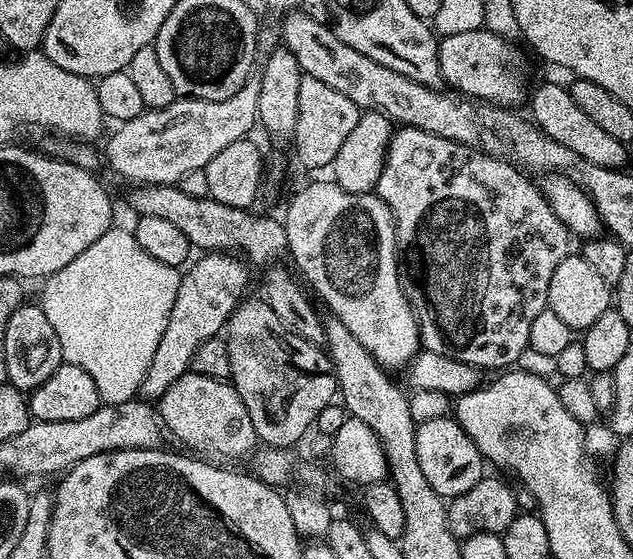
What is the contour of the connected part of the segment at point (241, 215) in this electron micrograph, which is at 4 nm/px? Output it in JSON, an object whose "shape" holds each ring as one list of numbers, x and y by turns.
{"shape":[[144,184,130,189,130,207,135,216,164,217,164,221,172,221,188,237,191,248,199,252,237,253,247,264,259,269,265,268,273,255,287,254,285,226,270,215,253,215,255,212,245,207,220,205,220,201,209,197,189,196,178,185]]}

